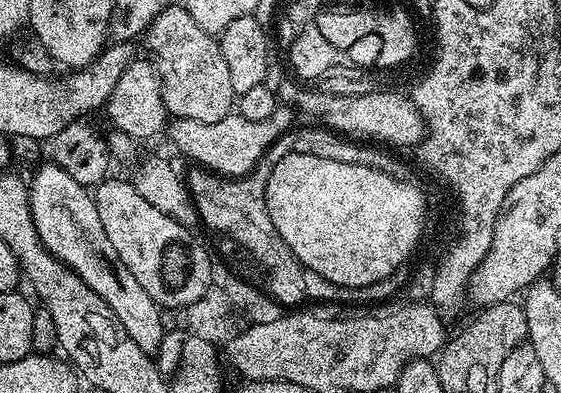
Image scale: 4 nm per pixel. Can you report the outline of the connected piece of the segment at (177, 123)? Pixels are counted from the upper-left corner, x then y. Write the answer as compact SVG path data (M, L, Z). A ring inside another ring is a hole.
M279 106L271 118L252 120L240 114L230 114L219 118L219 122L199 122L198 120L174 119L168 125L167 133L173 144L194 165L209 168L220 176L245 176L253 171L253 167L267 154L267 150L287 131L287 126L295 116L294 109Z

